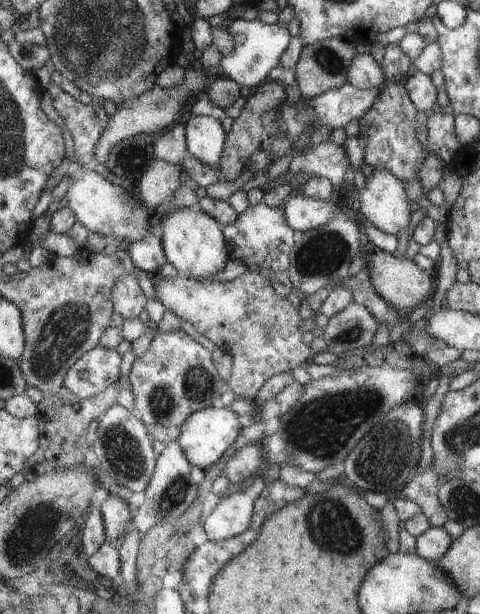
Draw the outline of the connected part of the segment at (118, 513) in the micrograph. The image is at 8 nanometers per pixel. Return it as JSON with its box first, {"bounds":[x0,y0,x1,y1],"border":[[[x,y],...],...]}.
{"bounds":[102,494,133,541],"border":[[[110,494],[102,504],[103,518],[106,528],[106,540],[121,541],[133,512],[125,498]]]}

